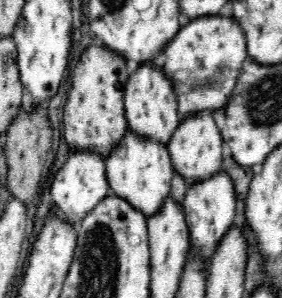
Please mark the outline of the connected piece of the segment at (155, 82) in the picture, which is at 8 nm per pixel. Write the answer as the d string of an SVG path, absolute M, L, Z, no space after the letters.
M151 61L145 66L130 71L124 93L124 114L127 129L133 132L133 136L166 147L181 125L176 109L177 100L173 96L173 88L169 81L163 78L157 61Z

